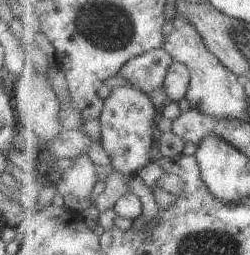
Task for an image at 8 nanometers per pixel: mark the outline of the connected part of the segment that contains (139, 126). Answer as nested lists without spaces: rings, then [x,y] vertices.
[[[133,85],[114,88],[105,100],[103,110],[101,142],[107,151],[107,156],[111,158],[111,168],[135,177],[141,169],[149,167],[158,158],[157,123],[161,111],[147,92]]]

